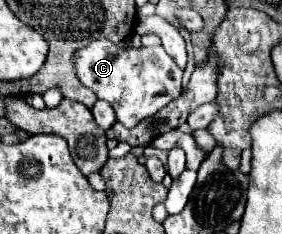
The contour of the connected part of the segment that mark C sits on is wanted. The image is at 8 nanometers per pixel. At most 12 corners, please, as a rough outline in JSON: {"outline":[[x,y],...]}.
{"outline":[[107,40],[75,58],[81,84],[133,128],[181,94],[161,46]]}

